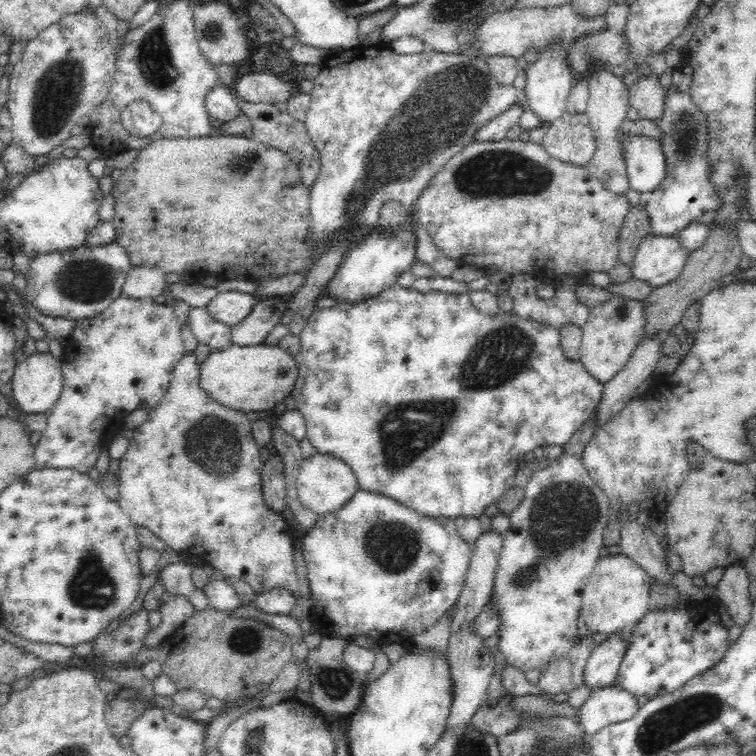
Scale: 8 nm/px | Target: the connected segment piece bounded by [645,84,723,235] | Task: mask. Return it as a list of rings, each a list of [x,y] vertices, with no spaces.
[[[673,84],[663,93],[663,101],[662,118],[656,124],[662,132],[659,144],[666,157],[666,176],[662,184],[652,190],[652,196],[645,207],[650,217],[652,233],[674,235],[708,210],[718,210],[723,205],[723,200],[710,179],[708,148],[711,137],[706,114],[698,109],[688,91],[676,91]]]

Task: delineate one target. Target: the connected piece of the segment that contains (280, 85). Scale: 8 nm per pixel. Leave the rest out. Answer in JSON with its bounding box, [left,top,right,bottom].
[234,71,298,103]

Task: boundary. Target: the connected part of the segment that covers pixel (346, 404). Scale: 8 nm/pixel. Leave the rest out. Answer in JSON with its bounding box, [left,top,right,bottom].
[291,284,603,518]

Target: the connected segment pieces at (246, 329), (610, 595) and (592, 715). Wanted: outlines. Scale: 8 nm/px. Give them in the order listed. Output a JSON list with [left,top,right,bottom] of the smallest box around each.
[[231,295,287,346],[581,553,651,636],[578,685,638,737]]

